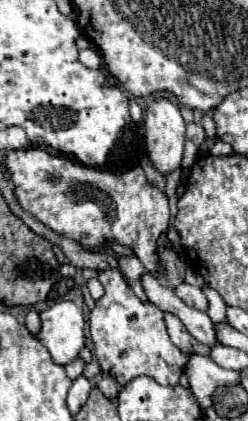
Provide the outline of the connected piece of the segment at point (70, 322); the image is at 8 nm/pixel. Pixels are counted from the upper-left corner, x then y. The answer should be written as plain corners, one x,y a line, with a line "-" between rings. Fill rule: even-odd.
55,302
41,314
39,342
51,352
55,364
67,366
79,358
85,346
85,318
75,302

